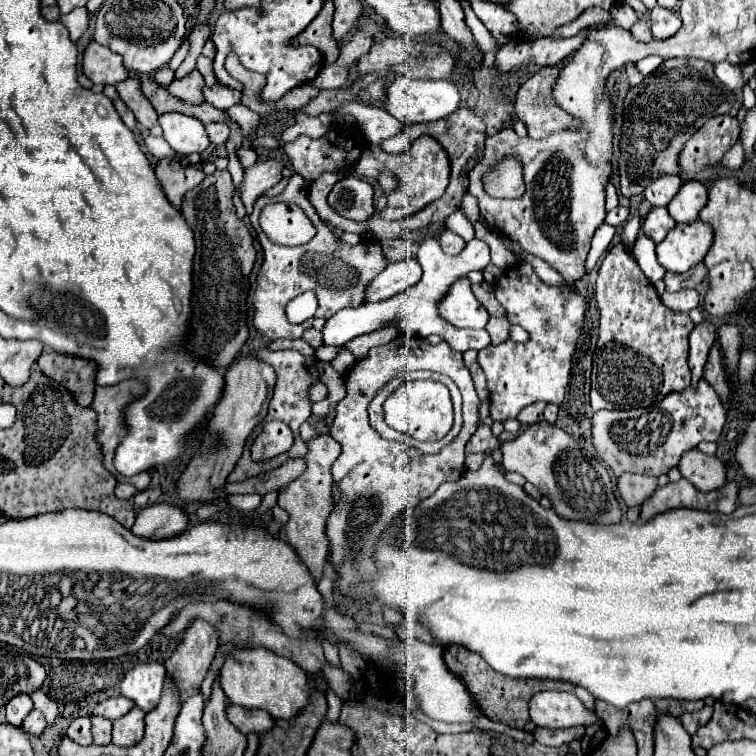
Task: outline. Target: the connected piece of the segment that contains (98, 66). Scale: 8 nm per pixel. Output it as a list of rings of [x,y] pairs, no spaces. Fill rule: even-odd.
[[[95,41],[83,53],[83,73],[101,85],[115,85],[127,79],[127,69],[123,67],[123,57],[111,53],[109,47],[101,47]]]

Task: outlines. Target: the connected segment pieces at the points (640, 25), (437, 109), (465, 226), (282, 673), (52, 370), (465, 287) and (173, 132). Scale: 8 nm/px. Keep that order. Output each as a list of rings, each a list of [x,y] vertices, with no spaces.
[[[643,17],[631,27],[631,33],[633,33],[633,37],[637,37],[639,41],[651,41],[651,39],[653,39],[653,35],[651,35],[651,25],[649,25],[647,19],[643,19]]]
[[[397,75],[395,81],[387,87],[387,105],[385,111],[395,117],[401,125],[415,125],[415,123],[429,123],[447,119],[459,107],[459,89],[455,81],[417,81],[405,75]]]
[[[458,209],[446,219],[446,225],[448,229],[463,237],[463,239],[470,240],[475,237],[475,232],[473,225],[467,220],[463,211]]]
[[[263,647],[237,649],[237,653],[227,657],[221,667],[219,683],[229,703],[249,709],[265,709],[273,719],[293,717],[297,709],[303,709],[309,703],[307,673],[301,667],[297,667],[293,661],[279,657]]]
[[[45,349],[37,361],[43,375],[57,381],[73,395],[75,403],[89,407],[93,401],[93,373],[95,365],[91,361],[77,361],[75,357],[65,357],[57,351]]]
[[[467,277],[457,281],[441,301],[441,317],[457,329],[483,329],[489,321],[487,309],[473,297]]]
[[[163,113],[159,115],[159,125],[163,127],[165,141],[177,153],[203,153],[209,147],[209,137],[201,121],[183,113]]]

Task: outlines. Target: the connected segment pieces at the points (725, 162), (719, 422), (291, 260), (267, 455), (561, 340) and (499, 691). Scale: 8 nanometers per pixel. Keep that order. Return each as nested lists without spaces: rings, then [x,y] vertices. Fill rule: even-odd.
[[[737,143],[733,149],[729,149],[729,151],[723,155],[723,159],[721,159],[721,165],[727,167],[727,169],[733,169],[733,171],[741,171],[743,163],[745,163],[745,157],[743,157],[743,147],[741,147],[741,143]]]
[[[701,379],[697,389],[685,389],[665,397],[665,401],[631,411],[597,411],[593,415],[593,445],[599,457],[619,477],[623,473],[645,473],[659,477],[677,467],[685,451],[695,449],[701,441],[717,441],[727,421],[725,409],[707,381]]]
[[[293,175],[289,179],[289,185],[285,191],[277,197],[259,197],[255,201],[255,207],[251,213],[251,224],[257,233],[257,238],[263,249],[263,267],[260,268],[257,277],[257,291],[255,291],[255,327],[263,337],[269,339],[299,339],[303,331],[311,327],[309,321],[301,325],[291,325],[285,315],[285,305],[295,299],[297,295],[305,291],[315,291],[319,309],[317,317],[331,317],[337,313],[337,309],[349,307],[349,301],[365,301],[365,291],[367,285],[387,267],[387,257],[383,255],[383,249],[379,241],[367,239],[359,241],[357,245],[343,243],[335,233],[329,229],[329,225],[319,217],[313,215],[317,213],[311,201],[307,199],[307,185],[301,175]],[[275,201],[285,201],[285,203],[295,203],[303,207],[306,215],[311,217],[311,221],[317,225],[317,235],[305,245],[299,247],[289,247],[273,243],[263,232],[259,224],[261,210],[267,203]]]
[[[273,420],[263,425],[261,435],[251,447],[253,461],[267,461],[287,452],[293,445],[294,436],[287,424]]]
[[[517,263],[511,269],[507,269],[497,281],[495,281],[495,297],[497,301],[507,309],[507,319],[511,323],[521,325],[531,339],[527,343],[501,343],[490,344],[479,351],[479,365],[487,377],[487,389],[489,389],[489,403],[491,403],[491,419],[493,421],[507,421],[515,419],[517,413],[537,401],[555,403],[559,405],[565,397],[565,387],[569,383],[571,373],[571,355],[575,351],[575,345],[579,341],[583,319],[585,319],[585,301],[577,291],[569,291],[567,287],[549,287],[545,285],[527,263]]]
[[[449,645],[445,647],[445,663],[449,667],[449,671],[463,681],[463,685],[467,687],[467,691],[473,695],[475,703],[481,707],[481,711],[485,713],[485,717],[489,717],[491,721],[499,721],[499,723],[507,723],[511,727],[523,729],[523,725],[529,721],[529,713],[527,713],[527,703],[529,697],[533,697],[533,693],[537,691],[545,691],[545,689],[555,689],[555,691],[573,691],[575,685],[567,683],[567,681],[547,681],[547,679],[513,679],[501,673],[495,673],[493,669],[489,669],[487,661],[483,657],[479,657],[475,651],[469,651],[463,645]]]

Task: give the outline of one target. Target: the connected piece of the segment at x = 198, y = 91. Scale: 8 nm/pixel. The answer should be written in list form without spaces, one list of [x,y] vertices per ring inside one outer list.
[[[193,71],[193,73],[187,75],[185,79],[173,81],[173,83],[169,85],[169,91],[171,91],[175,97],[179,97],[179,99],[191,103],[191,105],[201,105],[201,103],[205,103],[203,87],[205,87],[205,81],[203,81],[201,73],[199,73],[199,71]]]

